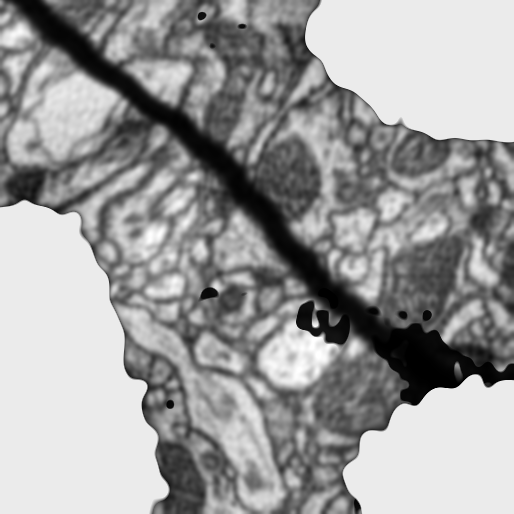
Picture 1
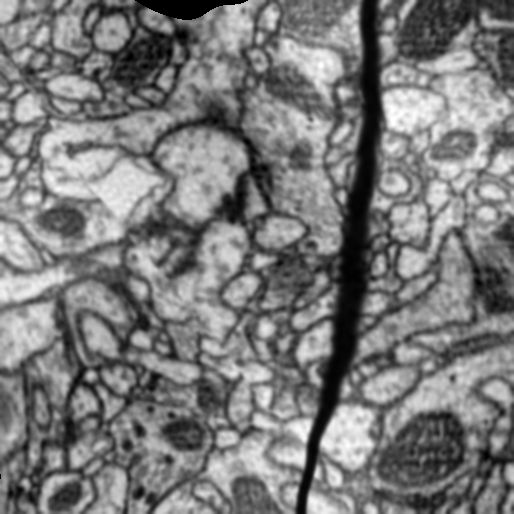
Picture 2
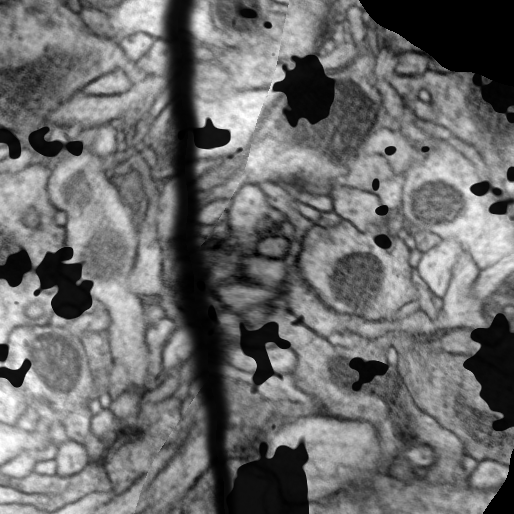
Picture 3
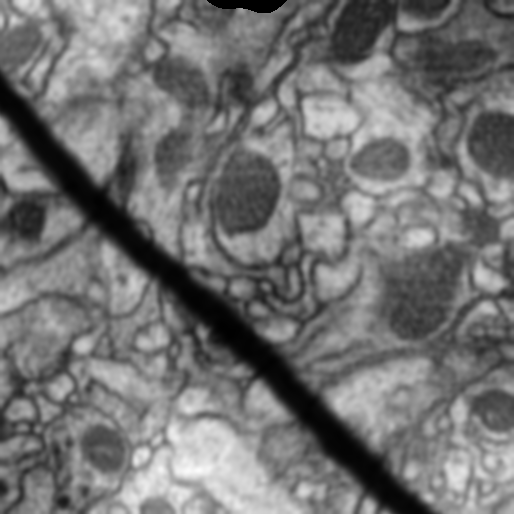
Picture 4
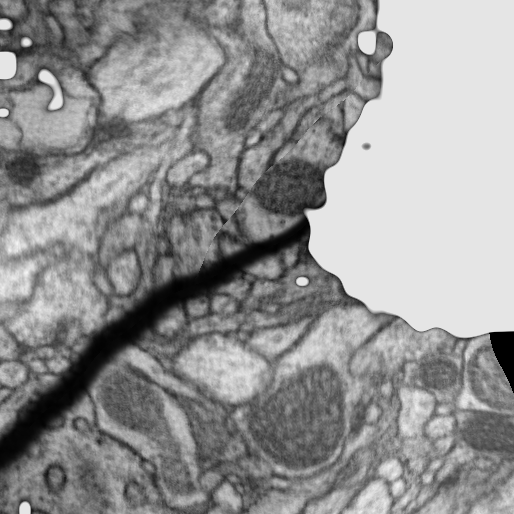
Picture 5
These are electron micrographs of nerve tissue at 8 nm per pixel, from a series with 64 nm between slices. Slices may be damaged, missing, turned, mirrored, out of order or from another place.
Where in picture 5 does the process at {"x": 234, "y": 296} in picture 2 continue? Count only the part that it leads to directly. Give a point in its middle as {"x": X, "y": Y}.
{"x": 118, "y": 237}

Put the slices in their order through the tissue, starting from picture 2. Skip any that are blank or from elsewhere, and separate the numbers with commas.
2, 4, 1, 3, 5

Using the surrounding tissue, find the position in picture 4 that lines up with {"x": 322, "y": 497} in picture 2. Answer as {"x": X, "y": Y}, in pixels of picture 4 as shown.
{"x": 258, "y": 500}

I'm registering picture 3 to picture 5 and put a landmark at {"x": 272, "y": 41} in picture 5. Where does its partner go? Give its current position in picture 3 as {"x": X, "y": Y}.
{"x": 409, "y": 394}

